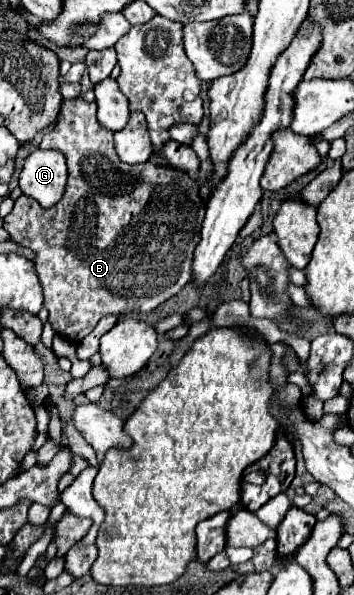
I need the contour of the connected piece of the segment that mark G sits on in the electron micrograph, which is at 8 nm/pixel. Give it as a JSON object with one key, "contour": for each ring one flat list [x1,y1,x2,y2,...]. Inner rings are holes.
{"contour":[[36,149,26,157,20,173,20,189,36,199,42,207,52,207,60,201,68,179,66,157,56,149]]}

